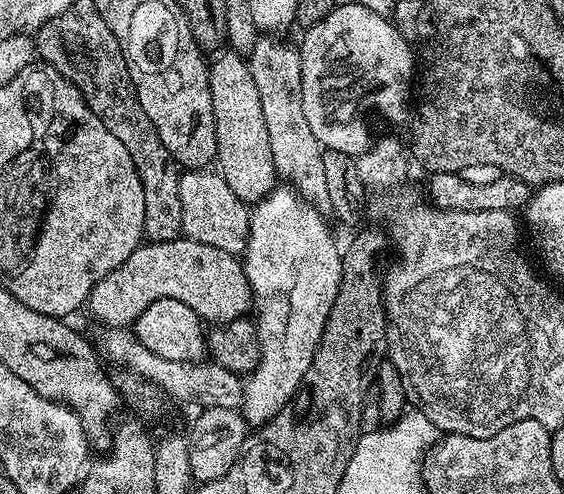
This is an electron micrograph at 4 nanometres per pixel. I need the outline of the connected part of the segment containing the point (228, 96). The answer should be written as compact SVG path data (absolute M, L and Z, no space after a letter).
M218 52L213 55L208 66L210 75L210 91L212 92L212 116L216 124L216 159L217 169L223 180L236 192L236 196L247 204L256 204L274 191L279 181L278 169L272 160L272 144L268 144L268 127L264 125L264 111L260 104L260 92L256 88L256 80L252 80L249 61L243 55L233 52Z

